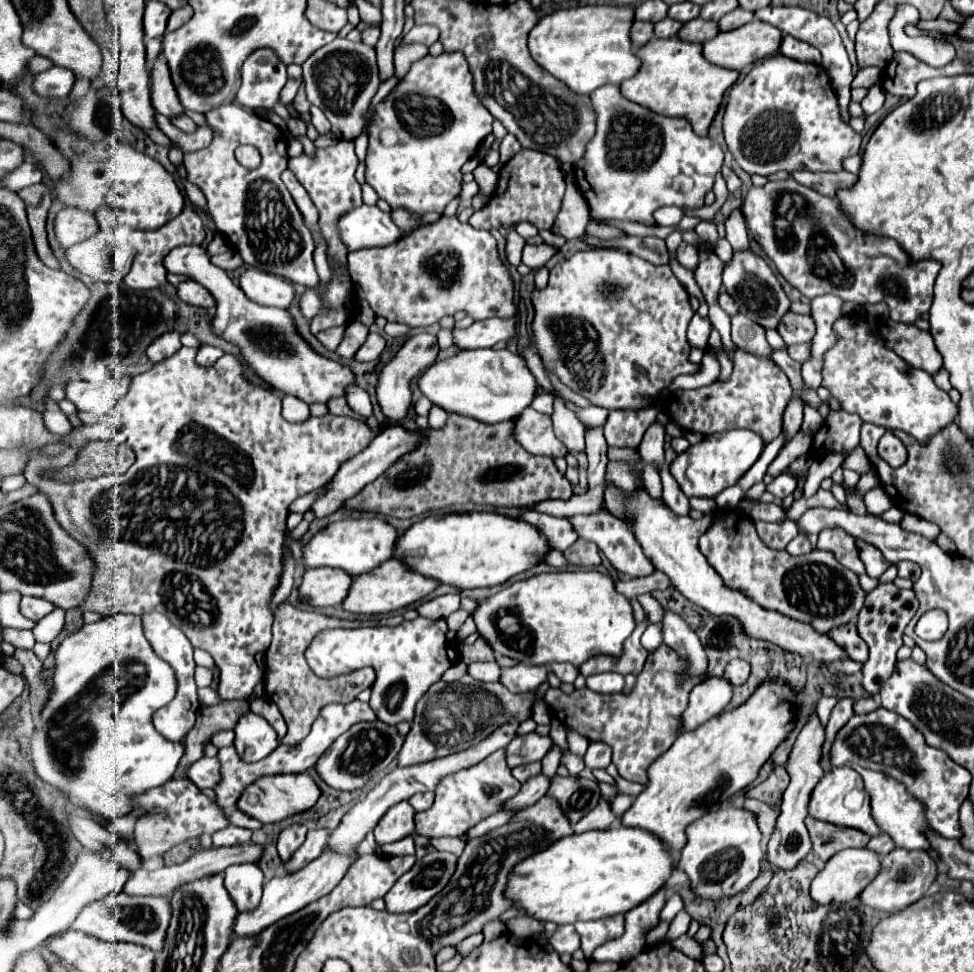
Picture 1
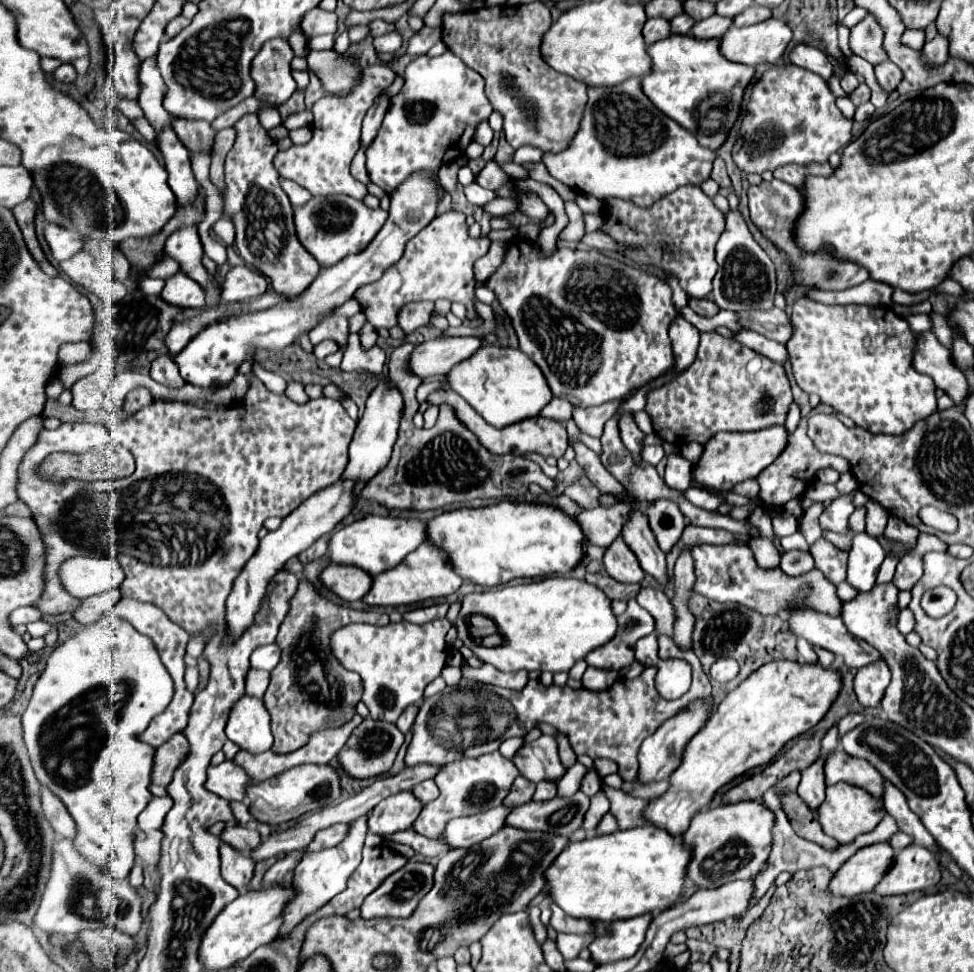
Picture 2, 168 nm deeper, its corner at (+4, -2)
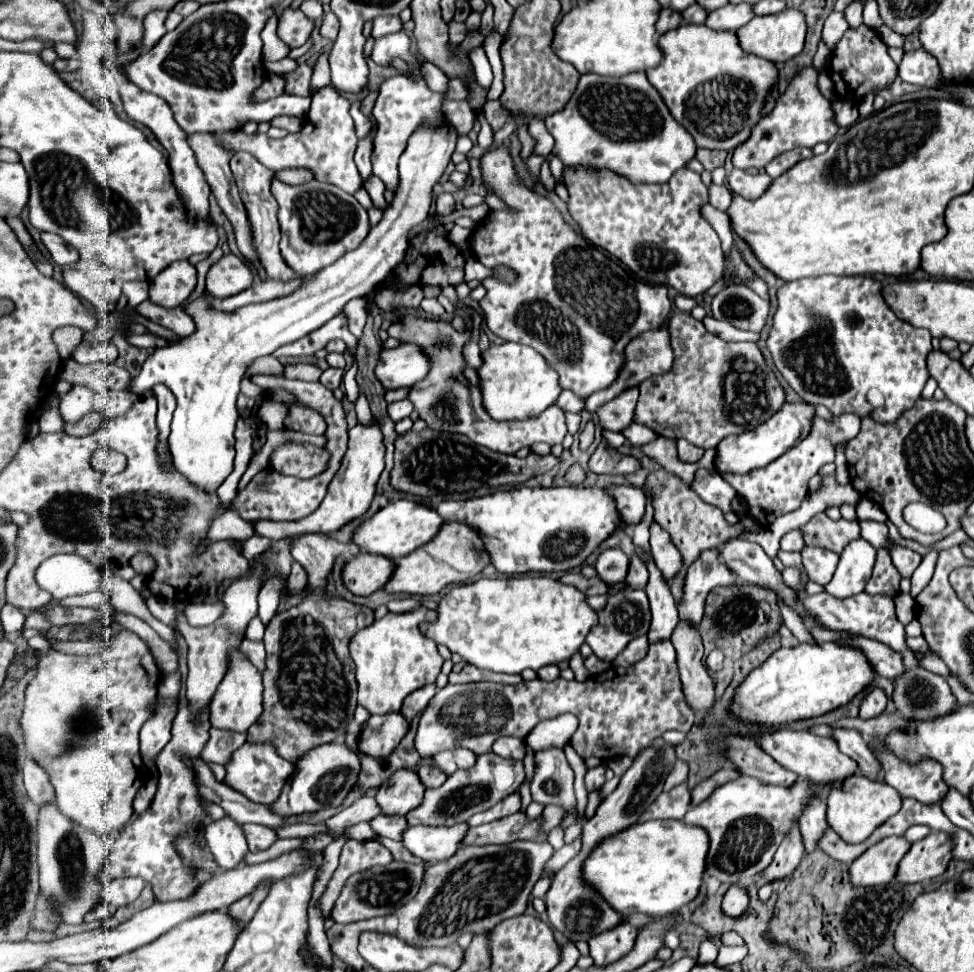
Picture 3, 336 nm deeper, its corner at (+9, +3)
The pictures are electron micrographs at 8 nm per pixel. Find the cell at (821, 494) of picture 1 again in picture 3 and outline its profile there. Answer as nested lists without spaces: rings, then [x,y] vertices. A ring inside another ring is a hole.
[[[792,530],[788,534],[782,536],[782,542],[780,542],[780,548],[782,550],[802,550],[804,548],[804,536],[800,530]]]

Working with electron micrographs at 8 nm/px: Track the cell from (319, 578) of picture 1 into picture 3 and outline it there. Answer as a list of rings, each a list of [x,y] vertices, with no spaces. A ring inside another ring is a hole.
[[[360,552],[358,556],[346,560],[342,568],[342,582],[352,594],[368,596],[388,582],[392,568],[394,562],[384,556],[380,558],[376,554]]]

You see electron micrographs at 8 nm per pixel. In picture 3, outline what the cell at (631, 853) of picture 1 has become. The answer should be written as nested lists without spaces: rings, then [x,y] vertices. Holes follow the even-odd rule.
[[[648,820],[642,824],[632,824],[630,828],[600,840],[582,862],[582,880],[622,916],[630,916],[634,912],[642,912],[654,918],[666,916],[678,912],[682,906],[696,898],[702,884],[706,852],[708,834],[702,828],[686,826],[680,820]]]

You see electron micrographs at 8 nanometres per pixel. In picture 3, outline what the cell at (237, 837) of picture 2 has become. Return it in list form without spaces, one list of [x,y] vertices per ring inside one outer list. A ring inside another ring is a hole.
[[[244,824],[242,826],[244,836],[248,840],[250,852],[258,852],[258,850],[266,850],[274,840],[276,840],[276,832],[268,826],[260,826],[260,824]]]

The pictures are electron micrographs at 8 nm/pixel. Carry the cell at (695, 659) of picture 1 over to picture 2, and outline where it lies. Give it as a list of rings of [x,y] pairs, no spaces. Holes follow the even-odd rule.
[[[641,587],[637,593],[637,603],[647,609],[655,621],[657,621],[657,629],[655,633],[665,633],[665,635],[673,635],[673,621],[675,621],[675,613],[673,607],[667,599],[667,595],[661,589],[655,587]]]

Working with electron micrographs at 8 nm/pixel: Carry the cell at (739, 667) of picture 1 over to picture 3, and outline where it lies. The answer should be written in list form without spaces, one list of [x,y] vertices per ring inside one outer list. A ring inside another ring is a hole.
[[[712,650],[712,652],[708,654],[708,658],[706,658],[706,666],[708,666],[712,672],[722,670],[722,666],[724,666],[724,654],[722,654],[720,650]]]

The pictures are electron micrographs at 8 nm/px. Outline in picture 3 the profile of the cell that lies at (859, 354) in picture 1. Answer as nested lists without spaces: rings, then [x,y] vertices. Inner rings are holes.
[[[818,276],[818,278],[800,278],[794,282],[786,282],[780,290],[778,290],[778,310],[774,314],[774,324],[768,336],[768,350],[772,352],[774,364],[778,368],[778,372],[788,380],[788,384],[794,388],[794,392],[808,404],[824,404],[834,416],[852,412],[860,418],[872,418],[878,424],[892,424],[896,422],[906,410],[910,410],[916,400],[922,396],[924,384],[930,378],[928,370],[926,370],[926,354],[932,350],[930,344],[930,332],[926,328],[916,328],[904,320],[900,320],[884,302],[882,292],[880,292],[880,284],[872,278],[862,278],[862,276],[850,276],[850,278],[840,278],[840,276]]]

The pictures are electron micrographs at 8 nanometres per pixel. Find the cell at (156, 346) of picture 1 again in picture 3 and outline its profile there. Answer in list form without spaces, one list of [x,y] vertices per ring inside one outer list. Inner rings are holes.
[[[156,384],[152,390],[154,390],[154,396],[158,400],[158,418],[156,418],[158,428],[160,428],[160,446],[158,446],[158,450],[160,450],[160,458],[166,462],[170,458],[166,440],[168,440],[168,434],[170,434],[170,422],[172,422],[172,412],[176,408],[176,398],[170,392],[170,388],[164,386],[164,384]]]

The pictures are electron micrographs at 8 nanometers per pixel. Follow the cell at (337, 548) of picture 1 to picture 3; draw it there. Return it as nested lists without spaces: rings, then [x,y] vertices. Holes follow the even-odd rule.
[[[398,500],[398,502],[390,502],[386,508],[378,510],[372,518],[368,518],[364,524],[360,524],[356,528],[356,532],[352,534],[352,542],[370,554],[378,554],[390,560],[398,560],[406,554],[410,554],[412,550],[416,550],[418,546],[426,544],[428,540],[432,540],[432,536],[440,530],[444,522],[440,520],[440,516],[436,514],[434,508],[424,506],[424,504],[416,504],[412,500]]]

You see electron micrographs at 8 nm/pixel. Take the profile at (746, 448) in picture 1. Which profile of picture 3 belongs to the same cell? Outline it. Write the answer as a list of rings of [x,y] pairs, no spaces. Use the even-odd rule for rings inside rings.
[[[806,402],[800,404],[784,404],[780,412],[776,412],[770,420],[766,420],[764,424],[760,424],[754,430],[742,432],[742,434],[732,434],[726,436],[718,446],[716,446],[716,460],[714,460],[714,468],[720,474],[746,474],[752,472],[756,468],[764,468],[770,462],[774,462],[776,458],[780,458],[786,450],[790,450],[796,442],[800,442],[808,430],[810,430],[810,420],[814,416],[814,408]]]

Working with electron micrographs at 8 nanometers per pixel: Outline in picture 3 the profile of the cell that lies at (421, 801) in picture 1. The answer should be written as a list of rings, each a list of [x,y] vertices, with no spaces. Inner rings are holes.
[[[424,758],[420,760],[418,764],[418,776],[420,776],[420,782],[426,786],[426,788],[438,788],[440,784],[444,784],[446,780],[446,774],[442,774],[440,770],[432,768],[432,764],[428,764],[430,758]]]

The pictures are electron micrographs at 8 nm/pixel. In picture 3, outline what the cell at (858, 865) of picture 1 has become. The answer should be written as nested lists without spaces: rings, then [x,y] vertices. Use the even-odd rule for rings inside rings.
[[[884,838],[878,844],[870,846],[860,858],[856,858],[850,868],[850,884],[854,886],[880,886],[892,882],[896,864],[908,852],[910,842],[906,838]]]

